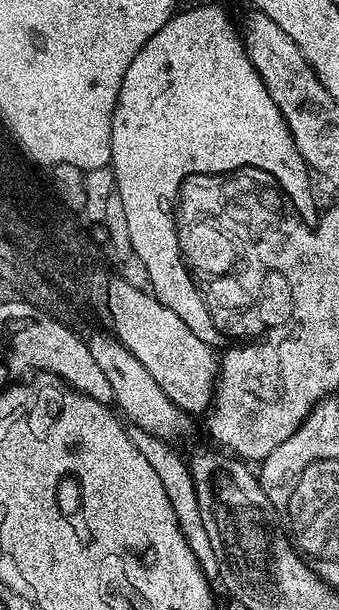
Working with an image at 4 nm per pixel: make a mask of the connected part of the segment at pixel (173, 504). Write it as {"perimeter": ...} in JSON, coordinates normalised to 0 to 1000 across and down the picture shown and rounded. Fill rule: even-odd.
{"perimeter":[[[389,698],[378,713],[383,721],[395,721],[395,734],[407,734],[419,748],[431,748],[442,767],[466,774],[466,787],[478,787],[478,800],[490,800],[490,813],[501,813],[501,833],[513,833],[513,846],[525,846],[537,879],[549,879],[549,892],[560,892],[560,905],[572,905],[605,944],[619,951],[634,949],[643,943],[643,916],[631,911],[631,897],[619,893],[619,879],[608,879],[608,859],[596,859],[596,833],[584,830],[584,807],[572,807],[572,787],[555,772],[555,757],[531,752],[496,733],[499,726],[487,720],[457,718],[419,702]]]}

